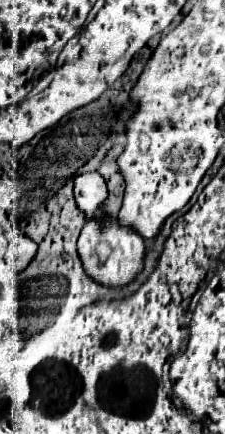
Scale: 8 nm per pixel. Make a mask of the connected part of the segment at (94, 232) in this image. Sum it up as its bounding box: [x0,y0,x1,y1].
[77,217,145,289]

